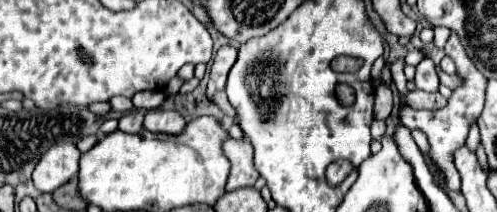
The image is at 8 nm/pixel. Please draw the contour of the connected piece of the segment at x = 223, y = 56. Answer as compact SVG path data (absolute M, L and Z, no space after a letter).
M221 47L213 59L211 65L211 79L209 79L209 87L207 87L207 95L213 97L215 91L223 89L227 83L227 75L231 71L231 65L235 63L237 57L237 49L235 47Z

